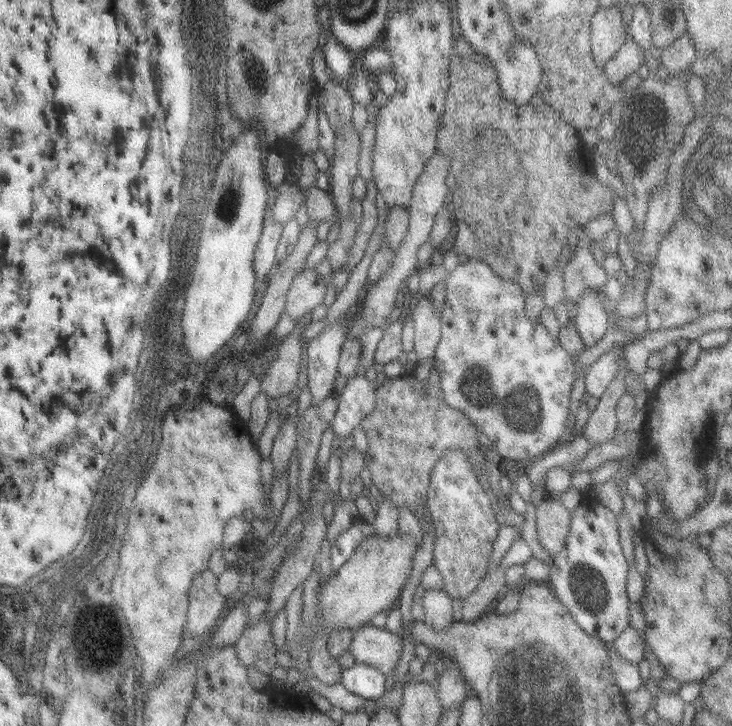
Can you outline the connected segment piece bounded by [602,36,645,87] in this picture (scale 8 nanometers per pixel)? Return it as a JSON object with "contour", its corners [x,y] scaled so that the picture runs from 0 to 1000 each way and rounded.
{"contour":[[[859,50],[848,61],[846,69],[824,90],[822,98],[835,117],[848,118],[851,110],[870,98],[881,74]]]}

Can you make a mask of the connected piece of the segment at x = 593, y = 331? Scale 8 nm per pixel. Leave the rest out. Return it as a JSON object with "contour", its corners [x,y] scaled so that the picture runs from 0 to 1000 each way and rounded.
{"contour":[[[799,401],[786,419],[788,423],[783,448],[794,472],[798,479],[811,477],[831,456],[832,435],[811,408],[811,401]]]}

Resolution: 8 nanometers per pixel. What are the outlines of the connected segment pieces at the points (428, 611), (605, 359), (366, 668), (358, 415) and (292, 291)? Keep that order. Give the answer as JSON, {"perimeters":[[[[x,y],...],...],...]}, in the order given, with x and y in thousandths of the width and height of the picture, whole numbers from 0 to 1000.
{"perimeters":[[[[579,811],[574,818],[578,836],[578,858],[590,866],[605,866],[620,857],[622,850],[616,840],[617,824],[611,821],[604,811]]],[[[844,477],[816,492],[799,510],[798,540],[817,550],[840,519],[846,508],[846,492],[850,492],[850,483]]],[[[482,913],[477,920],[466,923],[463,941],[480,956],[493,960],[497,964],[510,966],[525,956],[526,931],[518,923],[496,913]]],[[[497,517],[474,521],[470,533],[463,537],[460,545],[462,556],[449,588],[449,591],[455,594],[459,606],[471,605],[480,594],[486,588],[492,588],[492,580],[510,566],[514,534],[515,529],[500,523]]],[[[415,369],[403,377],[388,415],[388,427],[399,444],[440,420],[445,404],[441,383],[428,371]]]]}

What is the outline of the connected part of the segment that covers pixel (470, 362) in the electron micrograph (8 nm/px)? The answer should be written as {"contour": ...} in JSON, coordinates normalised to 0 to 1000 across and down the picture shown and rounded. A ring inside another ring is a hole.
{"contour":[[[639,357],[635,364],[626,364],[620,372],[611,377],[604,391],[607,395],[607,413],[601,426],[601,468],[593,481],[590,494],[594,496],[594,510],[598,512],[598,528],[607,556],[612,562],[630,567],[635,576],[642,579],[652,594],[663,598],[663,603],[668,606],[673,628],[678,632],[725,635],[755,620],[770,605],[777,602],[775,598],[770,599],[770,595],[777,576],[777,541],[786,521],[780,490],[766,479],[761,468],[750,463],[747,455],[734,441],[725,442],[716,435],[717,408],[713,398],[695,386],[680,383],[660,361]]]}

